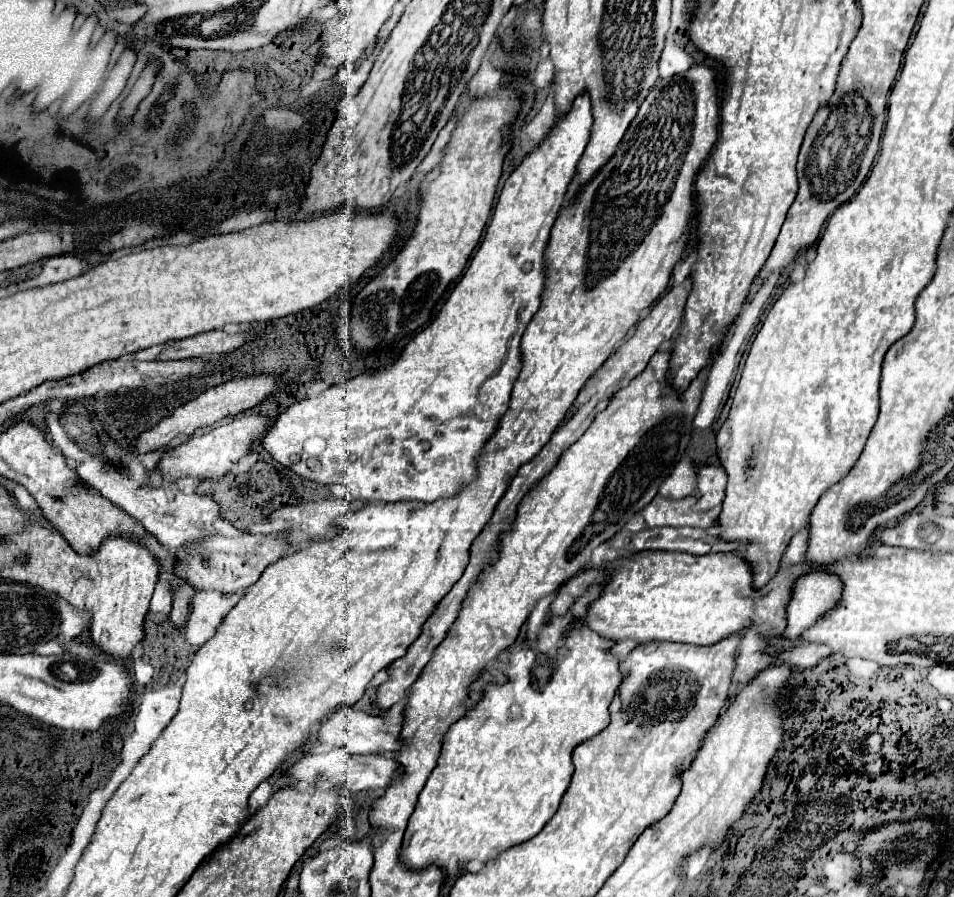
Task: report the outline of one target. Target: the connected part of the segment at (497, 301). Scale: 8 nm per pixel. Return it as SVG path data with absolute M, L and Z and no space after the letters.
M579 96L573 102L573 108L551 128L551 134L547 136L547 140L535 148L521 166L515 168L515 172L507 178L503 192L499 196L499 202L495 206L491 224L487 226L485 238L481 240L469 268L465 270L465 274L461 276L459 284L453 288L451 296L447 298L445 306L441 308L441 312L435 316L435 320L423 330L419 332L415 338L411 338L411 342L405 346L405 350L401 352L401 356L391 364L385 366L373 374L363 374L357 378L347 380L345 384L339 386L331 386L329 390L321 392L315 398L307 398L301 400L297 404L291 404L289 408L285 408L281 414L275 416L273 424L269 426L269 430L265 432L265 436L261 438L261 446L263 450L267 450L273 460L277 460L279 464L283 464L285 468L293 470L299 476L305 476L313 482L319 484L343 484L349 494L353 498L359 500L369 500L369 502L397 502L397 500L421 500L421 502L433 502L437 498L447 498L453 496L457 490L461 490L467 482L471 482L473 478L477 478L477 470L475 470L475 456L479 456L483 444L491 438L491 434L497 428L497 422L501 418L501 414L505 414L507 406L509 406L509 398L511 398L511 386L515 382L515 378L519 376L519 368L521 368L521 350L519 350L519 342L521 342L521 334L525 332L529 320L533 318L533 314L539 308L541 302L541 290L543 290L543 282L545 282L545 266L543 264L543 252L551 234L551 226L561 210L561 204L565 200L569 182L575 176L575 168L577 162L589 142L589 132L591 132L591 124L593 124L593 116L591 116L591 102L589 96Z

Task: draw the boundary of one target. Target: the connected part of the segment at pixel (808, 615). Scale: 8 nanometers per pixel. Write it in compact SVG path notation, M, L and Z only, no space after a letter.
M813 570L799 578L793 590L793 598L787 606L785 638L797 640L801 630L807 630L817 622L821 614L831 610L841 596L841 580L823 570Z

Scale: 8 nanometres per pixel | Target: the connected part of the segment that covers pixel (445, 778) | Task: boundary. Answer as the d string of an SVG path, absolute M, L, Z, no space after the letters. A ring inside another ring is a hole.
M601 576L597 582L593 582L587 592L575 600L575 604L569 608L567 614L563 616L547 616L547 622L541 626L541 630L537 632L537 640L525 640L521 650L511 654L509 662L507 662L507 682L503 684L491 684L483 690L483 698L471 706L463 718L459 718L443 736L443 744L441 744L441 754L439 754L439 760L437 760L437 766L433 768L427 784L423 786L421 794L419 794L419 800L417 800L417 806L409 818L409 824L407 824L407 830L405 830L405 838L403 838L403 846L401 846L401 858L407 866L415 866L415 868L423 868L425 864L429 862L437 862L441 868L447 866L447 860L451 856L457 856L459 862L467 862L467 860L479 860L479 862L487 862L487 860L493 860L497 858L503 850L515 846L515 844L521 844L529 838L533 838L545 824L547 820L557 812L559 808L559 802L571 782L571 776L573 776L573 762L571 762L571 752L575 750L575 746L579 746L581 742L589 740L591 736L599 734L607 724L609 724L609 704L615 696L615 690L619 688L619 684L623 682L623 674L619 672L619 658L611 654L611 648L615 644L615 640L609 640L605 636L599 636L597 632L593 632L591 628L587 628L585 624L583 626L573 626L577 618L585 618L589 606L593 604L593 600L597 600L603 592L603 586L607 582L607 576Z

